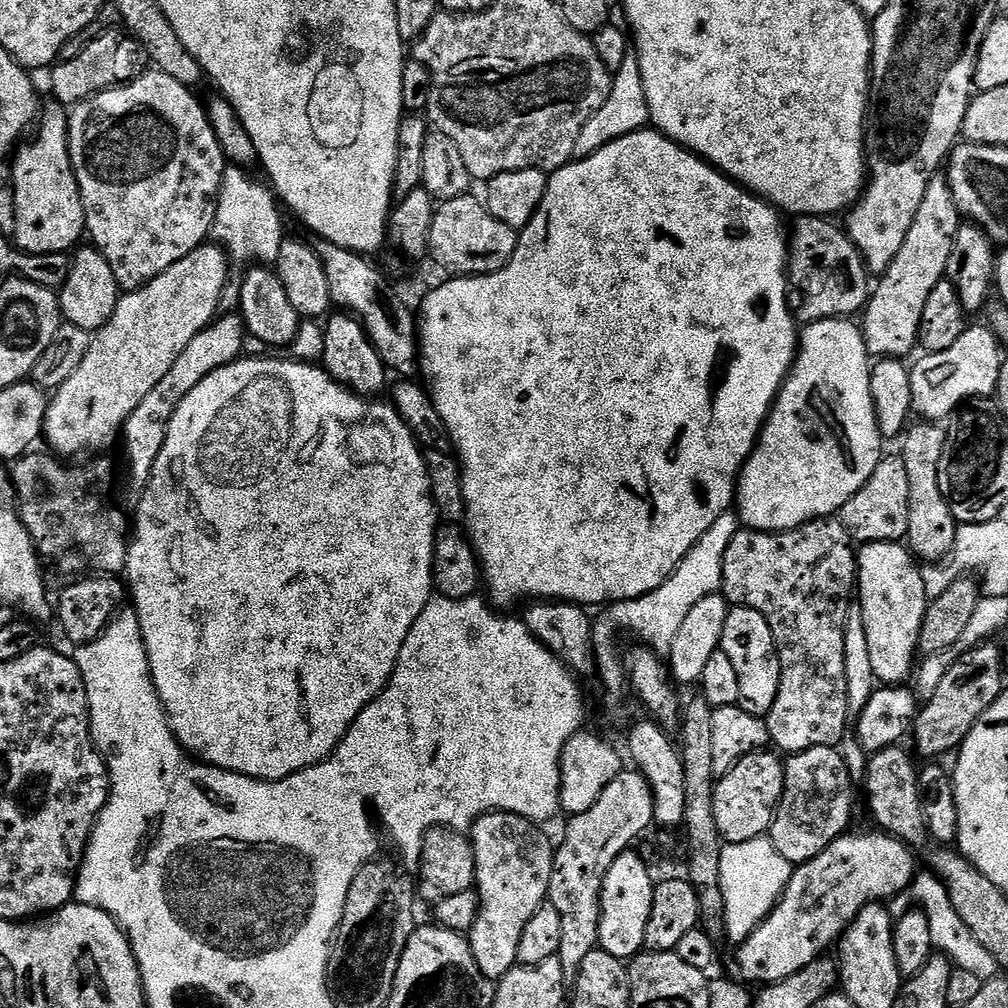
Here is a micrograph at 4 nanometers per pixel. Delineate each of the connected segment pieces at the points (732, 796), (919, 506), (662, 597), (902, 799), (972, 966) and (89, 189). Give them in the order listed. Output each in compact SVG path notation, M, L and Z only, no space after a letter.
M775 751L752 752L739 760L727 774L716 781L714 818L718 822L721 837L729 844L763 837L771 829L783 789L784 760Z
M916 422L905 431L902 437L904 449L898 452L906 462L906 475L910 481L910 526L906 547L920 562L947 560L956 541L958 525L946 498L942 498L942 486L938 486L938 462L942 462L947 437L947 431L939 423Z
M729 510L721 514L718 522L710 526L702 538L688 551L686 558L682 558L680 565L672 571L670 578L658 586L650 594L633 600L621 600L609 607L608 628L616 632L621 628L624 632L633 632L641 645L653 648L655 652L664 654L671 649L674 638L678 638L678 630L682 630L682 622L690 610L702 598L717 595L722 588L722 562L726 558L726 546L734 538L736 532L741 531L742 525L735 511Z
M903 747L887 748L881 752L869 755L868 769L864 771L862 787L868 791L868 808L876 819L875 827L895 836L913 850L919 850L924 843L929 843L930 833L928 821L924 819L924 797L920 795L920 774L917 765L912 765L912 760L903 752Z
M934 874L927 875L917 875L906 896L916 903L913 905L919 906L927 914L933 949L947 956L956 968L965 968L968 973L974 974L974 978L982 982L997 979L998 965L994 954L990 954L990 950L986 950L986 946L982 946L982 942L978 942L978 938L970 934L970 926L966 926L962 918L958 918L958 910L954 910L954 902L950 902L950 894L944 883Z
M149 70L129 84L122 84L119 88L107 88L106 91L90 97L89 100L80 101L71 109L68 118L68 145L74 174L78 178L78 186L84 202L84 226L90 240L92 236L91 243L104 255L106 262L110 262L110 270L114 270L114 278L120 284L121 289L131 290L149 284L154 278L158 278L158 274L170 270L174 262L186 258L186 254L190 254L209 239L216 213L216 198L220 194L226 161L222 146L208 121L205 105L196 101L196 94L193 89L188 88L182 82L170 78L170 74L159 70Z

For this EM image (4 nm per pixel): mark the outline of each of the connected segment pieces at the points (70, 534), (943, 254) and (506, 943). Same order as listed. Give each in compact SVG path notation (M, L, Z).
M29 450L11 465L10 475L20 520L32 536L41 557L56 560L67 552L76 552L96 574L120 574L128 567L130 524L108 499L116 472L108 460L96 460L85 468L71 468L71 463L51 451Z
M937 174L930 186L926 186L922 206L918 206L914 226L910 226L910 234L906 234L906 242L902 242L898 258L890 262L887 270L877 279L880 280L877 284L875 281L862 313L862 331L869 357L908 358L912 347L917 347L926 298L930 298L930 290L945 279L946 262L950 262L950 250L961 223L962 217L947 179Z
M488 812L479 816L470 829L470 839L476 859L475 891L480 893L480 913L470 933L472 953L487 980L498 982L511 968L517 967L518 941L526 922L548 900L548 887L552 877L552 867L556 861L554 844L548 841L539 823L522 818L513 812Z

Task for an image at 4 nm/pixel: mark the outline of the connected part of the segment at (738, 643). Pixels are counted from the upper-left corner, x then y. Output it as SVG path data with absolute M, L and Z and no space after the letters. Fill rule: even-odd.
M733 607L726 618L726 627L722 630L720 651L726 654L726 658L730 658L734 671L738 673L738 707L746 710L746 714L767 717L770 706L774 706L774 698L778 698L780 685L780 659L770 622L766 622L758 610Z

